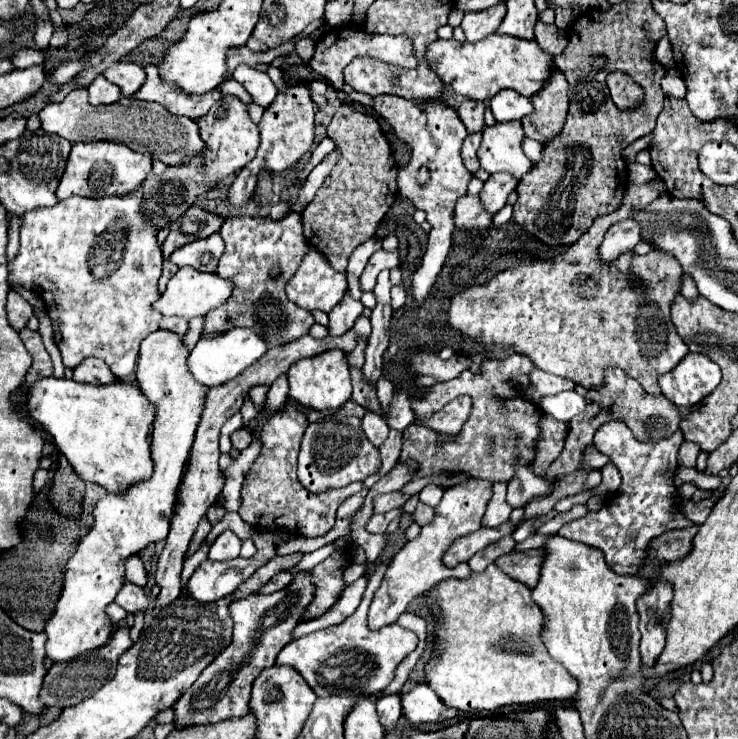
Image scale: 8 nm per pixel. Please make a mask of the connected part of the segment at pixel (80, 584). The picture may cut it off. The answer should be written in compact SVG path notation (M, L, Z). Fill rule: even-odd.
M154 332L144 342L140 344L140 354L138 354L138 368L136 368L136 380L138 388L142 394L154 404L156 416L154 416L154 436L152 436L152 462L154 462L154 472L148 480L142 480L140 484L132 484L116 494L104 494L94 510L92 510L92 528L88 530L86 536L80 538L74 554L68 558L66 568L64 568L64 582L62 582L62 594L56 602L56 608L52 616L44 622L44 632L48 636L46 640L46 656L52 662L68 662L80 656L82 652L96 650L104 646L112 634L112 622L108 620L104 608L114 600L122 586L124 578L124 560L132 554L138 554L144 550L148 544L160 542L168 536L170 530L170 518L172 518L172 508L176 502L176 490L182 480L182 470L184 462L190 454L196 426L200 422L202 410L204 410L204 400L208 388L198 384L186 370L186 358L188 350L182 346L182 336L176 336L174 332Z

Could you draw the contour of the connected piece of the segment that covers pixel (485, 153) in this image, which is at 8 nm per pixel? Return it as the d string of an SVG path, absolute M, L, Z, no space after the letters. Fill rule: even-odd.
M518 120L498 122L484 128L484 138L478 150L480 168L488 174L508 172L520 180L530 168L532 162L522 152L524 130Z

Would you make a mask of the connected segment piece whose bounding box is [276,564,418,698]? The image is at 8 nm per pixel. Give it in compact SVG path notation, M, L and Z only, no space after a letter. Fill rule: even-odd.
M380 564L368 579L368 585L360 606L342 624L328 626L286 644L278 658L278 666L292 666L302 674L316 696L372 696L384 690L392 680L398 664L416 650L418 636L398 624L388 624L378 630L370 630L366 616L375 592L381 585L387 566Z

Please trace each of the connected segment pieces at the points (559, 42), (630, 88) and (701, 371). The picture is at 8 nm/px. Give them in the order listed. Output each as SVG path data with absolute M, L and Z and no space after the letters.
M537 20L534 28L535 40L548 52L550 56L558 56L564 52L568 44L568 36L564 30L556 28L556 24L544 24L542 20Z
M610 72L606 76L606 84L610 88L610 96L614 100L614 104L624 110L624 108L634 108L636 104L642 102L644 94L642 94L642 88L630 80L628 74L624 72Z
M688 354L668 374L660 376L658 384L662 394L676 406L696 406L706 398L722 380L720 366L704 354Z

